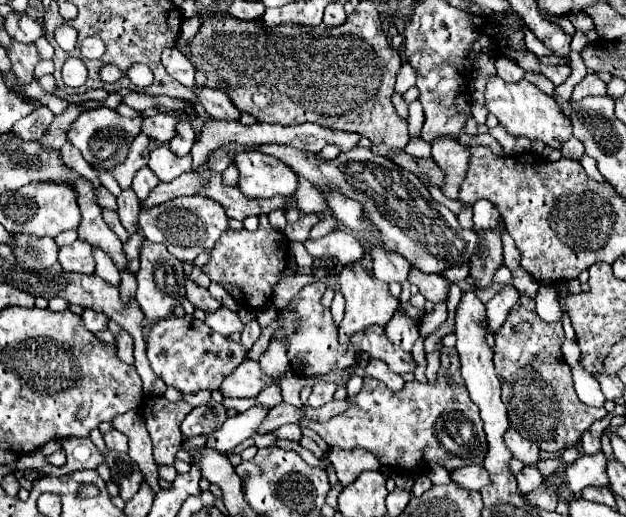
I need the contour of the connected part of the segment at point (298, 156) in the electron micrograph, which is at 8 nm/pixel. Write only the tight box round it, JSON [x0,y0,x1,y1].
[259,144,481,272]

